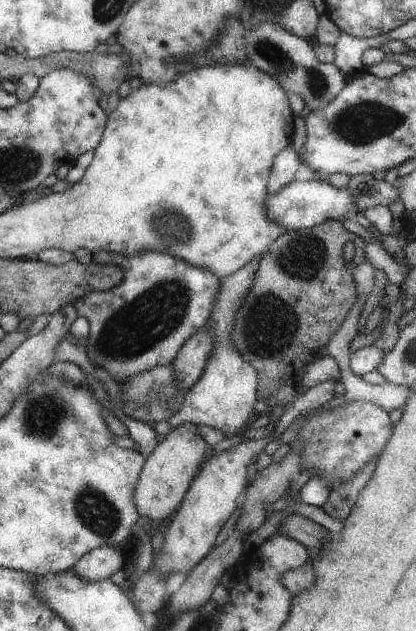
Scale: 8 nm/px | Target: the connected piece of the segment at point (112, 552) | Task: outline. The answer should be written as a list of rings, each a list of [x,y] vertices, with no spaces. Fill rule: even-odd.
[[[105,545],[85,553],[85,556],[82,556],[71,569],[81,578],[101,580],[109,578],[111,573],[121,569],[121,565],[123,559],[118,549]]]

